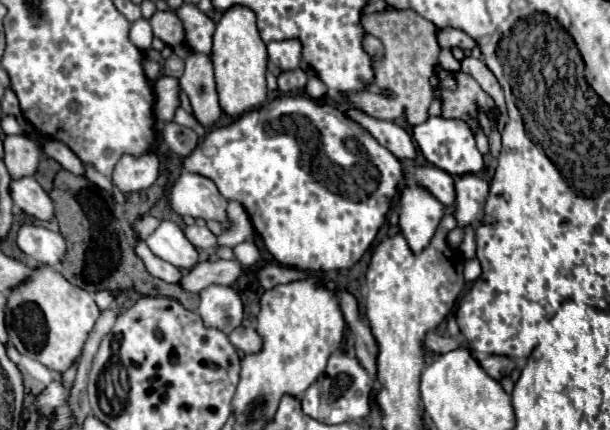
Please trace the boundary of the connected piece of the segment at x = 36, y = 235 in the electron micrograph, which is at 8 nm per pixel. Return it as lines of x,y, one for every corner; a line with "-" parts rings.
22,225
16,243
30,261
40,261
46,265
58,265
66,253
64,237
42,225

